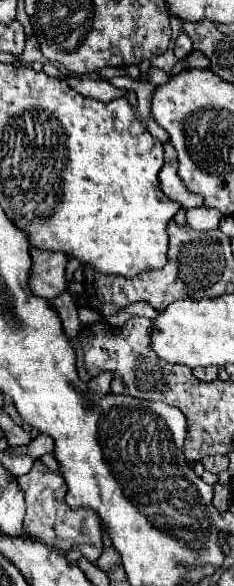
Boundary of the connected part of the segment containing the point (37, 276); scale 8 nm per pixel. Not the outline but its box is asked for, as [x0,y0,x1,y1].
[30,250,68,298]

